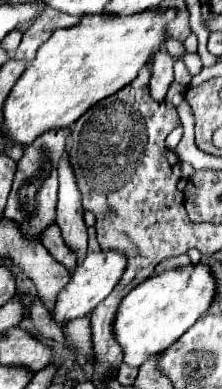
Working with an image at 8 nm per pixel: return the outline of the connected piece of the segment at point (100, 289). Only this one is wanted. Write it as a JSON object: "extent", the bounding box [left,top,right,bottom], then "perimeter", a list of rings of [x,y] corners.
{"extent":[51,251,125,325],"perimeter":[[[99,251],[99,253],[89,253],[83,263],[77,265],[77,269],[71,275],[71,281],[59,291],[55,309],[51,313],[53,321],[59,325],[65,325],[67,321],[73,321],[77,317],[89,315],[117,285],[119,277],[123,275],[125,269],[125,257],[115,251]]]}

